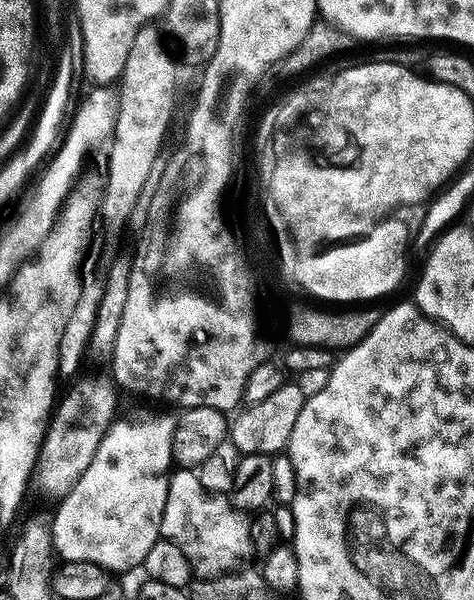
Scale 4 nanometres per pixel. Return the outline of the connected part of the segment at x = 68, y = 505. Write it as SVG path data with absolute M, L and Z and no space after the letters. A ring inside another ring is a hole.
M151 416L148 420L116 419L101 438L89 470L77 481L73 490L58 503L55 521L49 524L54 551L60 561L93 562L112 574L138 569L145 554L160 540L161 518L165 514L167 481L173 468L171 435L176 417Z

